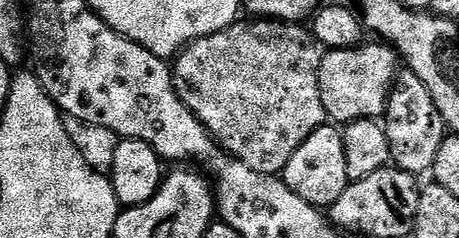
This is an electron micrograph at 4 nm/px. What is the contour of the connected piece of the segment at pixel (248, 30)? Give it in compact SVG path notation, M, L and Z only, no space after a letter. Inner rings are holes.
M248 18L245 24L243 22L231 24L229 28L218 34L195 40L188 45L179 56L175 57L174 63L171 65L172 85L176 87L178 98L182 98L182 102L186 102L186 106L195 114L198 122L202 122L205 130L212 135L213 140L224 151L232 155L234 159L246 162L246 166L250 166L250 170L258 170L262 174L275 176L283 173L286 162L290 162L290 158L294 158L294 150L298 150L298 146L302 146L302 142L306 142L306 138L310 138L310 134L314 134L314 130L321 128L328 120L326 110L322 106L322 94L318 90L318 70L320 69L321 55L322 49L316 43L315 36L303 23L269 20L267 18Z

